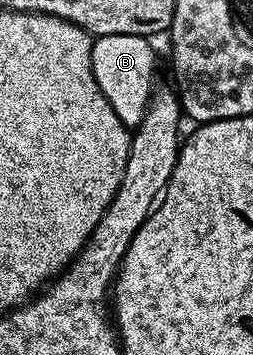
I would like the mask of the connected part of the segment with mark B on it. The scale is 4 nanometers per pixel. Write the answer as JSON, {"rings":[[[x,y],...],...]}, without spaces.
{"rings":[[[105,35],[94,38],[91,42],[91,70],[95,76],[95,82],[99,90],[109,99],[109,107],[117,111],[117,119],[128,127],[134,127],[141,123],[141,119],[147,110],[147,104],[151,98],[155,77],[155,53],[151,50],[152,42],[145,37],[137,35]]]}

